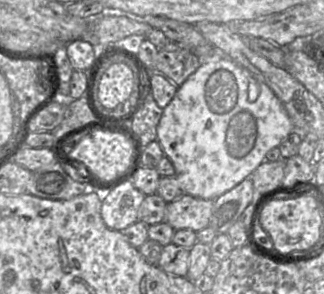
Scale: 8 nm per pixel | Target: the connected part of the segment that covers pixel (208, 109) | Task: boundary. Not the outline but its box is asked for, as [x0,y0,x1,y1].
[157,55,294,200]

